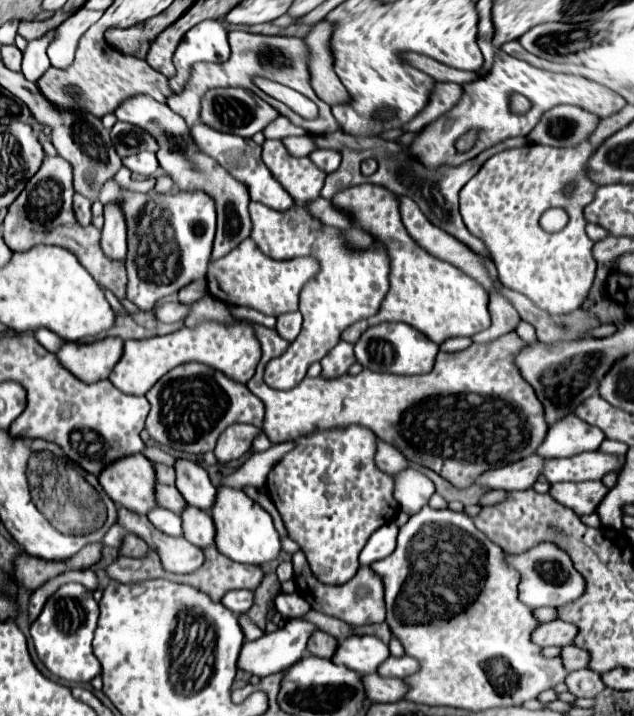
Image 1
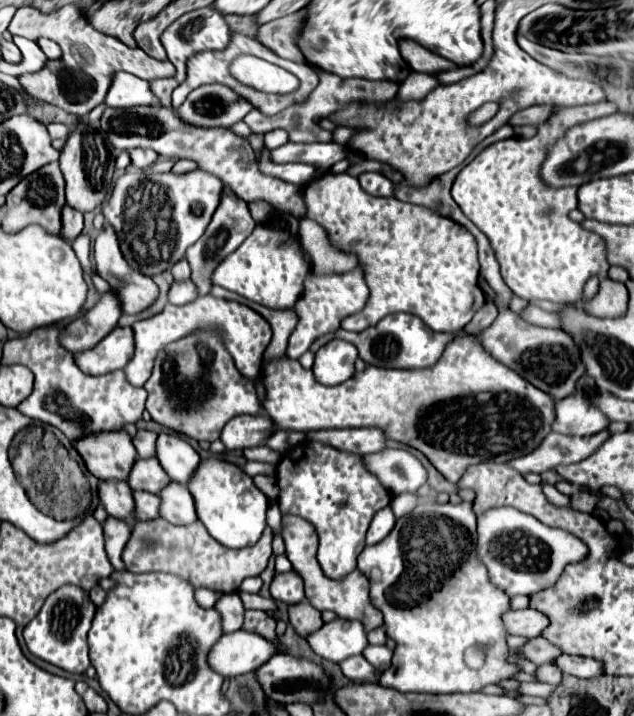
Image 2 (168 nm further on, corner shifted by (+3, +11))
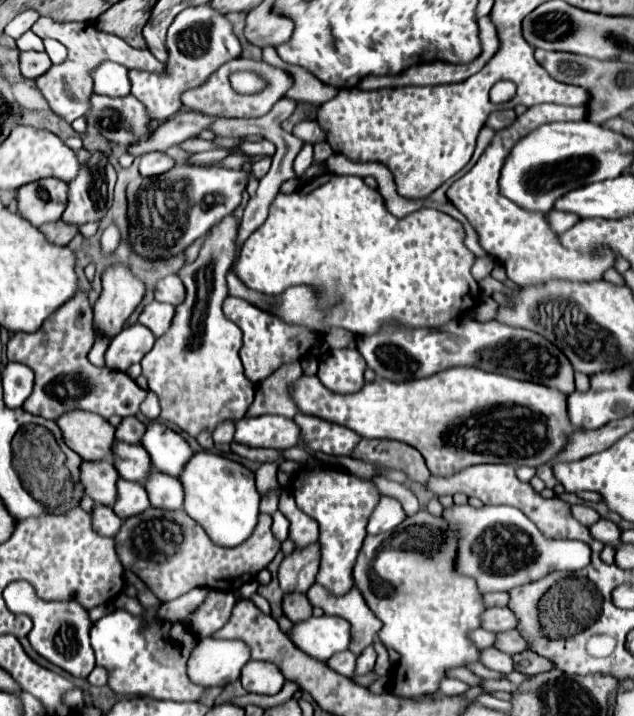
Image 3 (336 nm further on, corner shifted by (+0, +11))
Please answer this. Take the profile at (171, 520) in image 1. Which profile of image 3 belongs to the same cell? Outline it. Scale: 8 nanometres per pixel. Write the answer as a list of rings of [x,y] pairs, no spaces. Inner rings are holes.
[[[118,480],[118,504],[114,504],[114,512],[126,520],[130,516],[142,514],[150,508],[148,492],[142,484],[130,484],[128,480]]]

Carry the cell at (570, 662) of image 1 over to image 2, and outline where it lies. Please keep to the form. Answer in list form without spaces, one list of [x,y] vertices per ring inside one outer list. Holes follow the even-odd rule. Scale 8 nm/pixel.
[[[541,636],[527,640],[521,648],[517,648],[517,652],[521,656],[525,656],[527,660],[531,660],[533,664],[537,664],[537,666],[545,664],[545,662],[551,662],[561,654],[561,650],[557,646],[553,646],[551,642],[543,640]]]

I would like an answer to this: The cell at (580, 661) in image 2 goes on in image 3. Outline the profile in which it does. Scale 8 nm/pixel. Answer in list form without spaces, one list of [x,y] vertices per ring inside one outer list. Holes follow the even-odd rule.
[[[522,652],[514,656],[514,664],[518,672],[524,674],[540,674],[540,672],[550,672],[556,668],[556,664],[544,656],[538,656],[536,652]]]

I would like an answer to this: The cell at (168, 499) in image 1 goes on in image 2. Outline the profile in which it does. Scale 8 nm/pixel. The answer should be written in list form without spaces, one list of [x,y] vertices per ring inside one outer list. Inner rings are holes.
[[[137,458],[131,468],[131,476],[127,478],[127,484],[133,490],[145,490],[153,494],[159,494],[159,490],[165,488],[169,482],[171,480],[157,462],[157,458],[147,458],[147,460]]]

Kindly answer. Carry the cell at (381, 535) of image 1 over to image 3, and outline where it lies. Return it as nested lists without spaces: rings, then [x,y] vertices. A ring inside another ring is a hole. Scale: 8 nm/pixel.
[[[382,496],[382,500],[376,506],[376,512],[372,512],[368,522],[368,534],[380,534],[394,530],[402,520],[406,518],[402,506],[398,500]]]

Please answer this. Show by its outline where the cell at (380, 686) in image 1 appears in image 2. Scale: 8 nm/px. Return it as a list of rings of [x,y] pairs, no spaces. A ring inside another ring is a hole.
[[[351,656],[343,662],[339,662],[343,674],[349,680],[365,680],[365,682],[375,682],[375,668],[363,658],[363,656]]]

